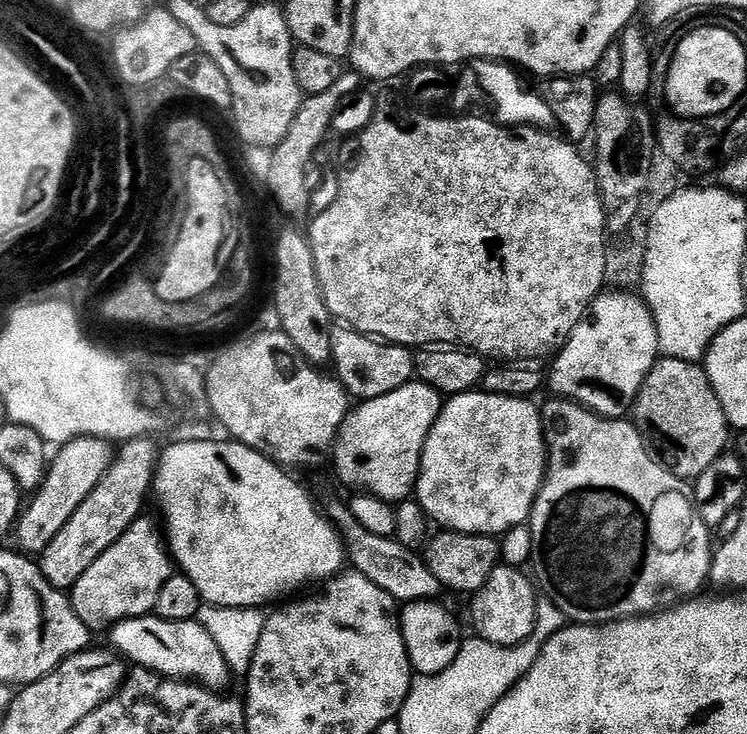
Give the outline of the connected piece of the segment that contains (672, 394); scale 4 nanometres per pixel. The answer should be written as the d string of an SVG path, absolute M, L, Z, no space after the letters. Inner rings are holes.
M667 358L657 360L632 406L630 416L640 435L654 449L660 463L685 482L695 482L706 470L706 466L710 466L710 462L725 455L727 448L724 447L727 444L729 447L730 444L730 429L726 414L722 414L722 402L718 402L718 394L714 394L708 376L699 363L691 364L685 360Z

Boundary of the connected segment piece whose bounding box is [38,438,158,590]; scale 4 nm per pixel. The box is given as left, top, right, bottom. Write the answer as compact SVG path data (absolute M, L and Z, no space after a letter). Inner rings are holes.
M152 438L130 440L119 445L111 466L98 486L94 486L82 506L74 510L70 522L66 522L66 526L62 526L58 534L54 534L54 542L50 542L50 546L39 553L38 563L42 574L54 588L71 590L78 578L82 578L82 574L86 574L86 570L94 566L98 557L110 546L114 546L114 542L122 538L124 531L134 521L141 519L143 512L140 511L148 496L150 500L150 493L154 488L157 463L158 448L156 450Z

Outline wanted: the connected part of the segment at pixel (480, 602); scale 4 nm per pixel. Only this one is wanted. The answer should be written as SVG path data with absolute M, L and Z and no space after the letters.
M501 563L486 578L486 586L482 586L471 597L472 628L477 637L494 646L513 648L530 638L536 632L536 606L538 589L530 579L527 571L519 567Z

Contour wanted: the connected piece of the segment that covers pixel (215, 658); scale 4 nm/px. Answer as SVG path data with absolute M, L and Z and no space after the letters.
M155 614L139 616L133 620L119 620L110 629L112 635L111 647L125 661L133 660L131 663L137 668L148 668L151 672L157 672L160 676L169 678L179 678L213 690L224 690L230 679L230 673L226 666L226 660L222 658L222 652L214 643L214 638L206 634L206 630L201 626L199 619L187 620L186 622L166 622L158 618Z

